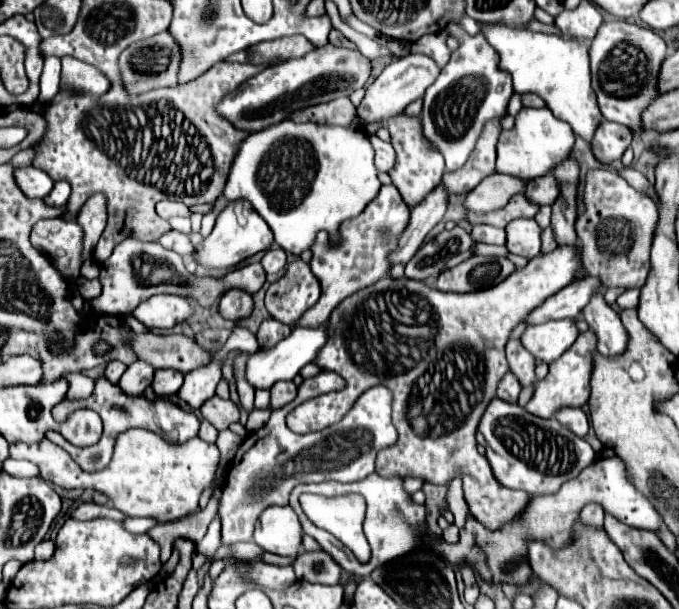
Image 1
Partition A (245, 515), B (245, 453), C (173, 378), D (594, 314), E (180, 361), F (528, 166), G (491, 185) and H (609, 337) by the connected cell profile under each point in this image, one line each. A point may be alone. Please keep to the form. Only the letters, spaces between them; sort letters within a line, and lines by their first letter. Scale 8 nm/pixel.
A B
C
D H
E
F
G

